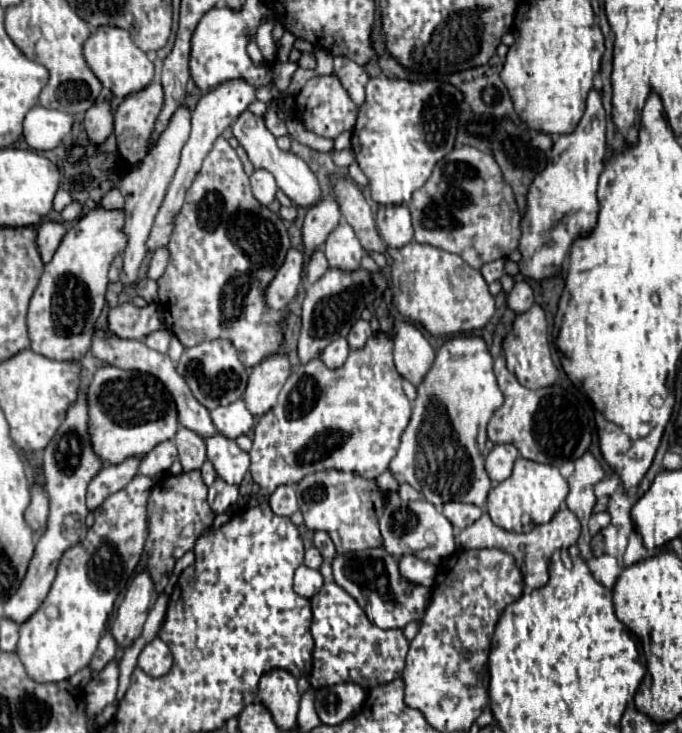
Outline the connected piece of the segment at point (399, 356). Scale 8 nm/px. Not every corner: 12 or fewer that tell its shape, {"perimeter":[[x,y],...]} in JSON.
{"perimeter":[[407,321],[391,329],[397,371],[419,385],[433,347]]}

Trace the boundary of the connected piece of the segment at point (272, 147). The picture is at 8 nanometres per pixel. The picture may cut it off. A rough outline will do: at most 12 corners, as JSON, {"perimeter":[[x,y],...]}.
{"perimeter":[[241,113],[233,135],[295,205],[321,199],[303,159],[281,151],[261,117]]}

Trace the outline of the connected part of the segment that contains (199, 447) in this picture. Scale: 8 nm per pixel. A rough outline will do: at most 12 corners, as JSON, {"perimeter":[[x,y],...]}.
{"perimeter":[[179,429],[177,445],[183,471],[201,469],[205,441]]}

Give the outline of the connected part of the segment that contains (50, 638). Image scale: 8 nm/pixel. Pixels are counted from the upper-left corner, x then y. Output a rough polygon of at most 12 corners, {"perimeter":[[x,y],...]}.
{"perimeter":[[135,475],[19,625],[31,679],[89,665],[147,539]]}

